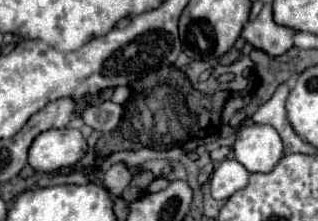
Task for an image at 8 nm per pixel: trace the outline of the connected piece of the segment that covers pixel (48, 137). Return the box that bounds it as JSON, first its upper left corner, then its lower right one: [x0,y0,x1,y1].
[29,128,87,172]

